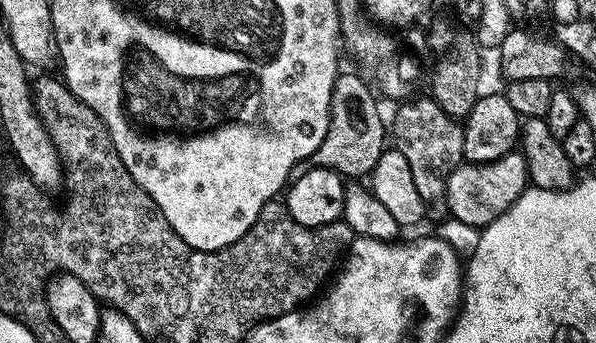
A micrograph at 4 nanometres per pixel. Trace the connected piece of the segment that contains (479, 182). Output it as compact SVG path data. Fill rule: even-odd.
M519 150L506 153L494 165L476 165L471 168L469 175L460 175L461 173L453 173L448 179L448 210L451 218L457 219L460 223L465 223L468 227L476 227L475 229L483 229L489 223L502 213L506 213L506 209L510 209L510 205L514 205L514 201L518 201L518 197L529 186L529 178L527 171L527 161Z

